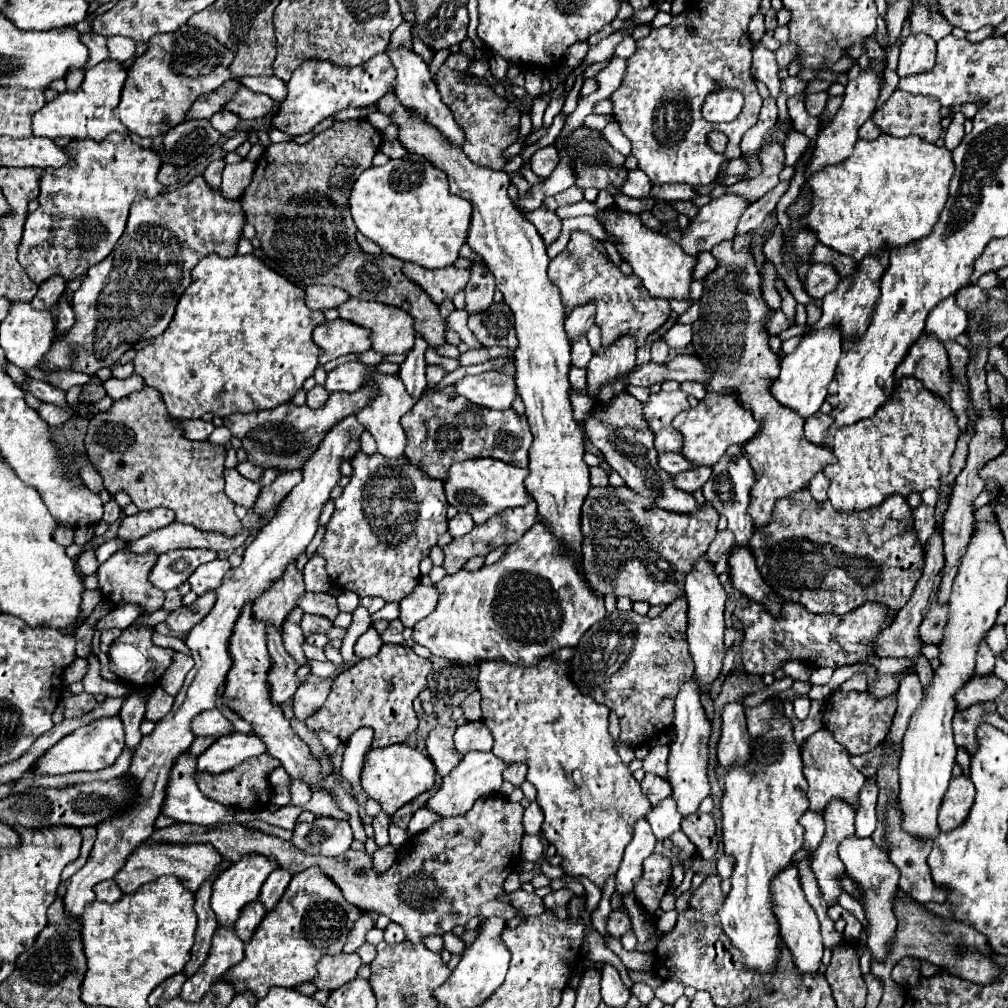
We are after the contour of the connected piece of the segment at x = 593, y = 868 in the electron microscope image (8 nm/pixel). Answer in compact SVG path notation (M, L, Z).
M550 658L534 666L496 660L480 662L478 690L482 694L482 720L494 734L492 752L498 758L502 752L502 760L506 762L524 762L528 766L528 782L536 786L536 802L544 812L542 836L556 848L556 854L562 858L560 866L566 874L586 876L598 888L604 888L606 880L616 874L622 862L624 848L634 836L634 824L646 818L646 812L652 808L640 790L640 782L634 780L630 768L620 760L614 748L614 738L608 732L610 710L582 696L566 676L566 664L554 664Z

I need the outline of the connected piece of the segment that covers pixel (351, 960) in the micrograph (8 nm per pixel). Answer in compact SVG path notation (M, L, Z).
M340 952L336 956L324 956L318 962L318 978L314 980L314 984L320 990L326 988L332 992L342 984L348 984L350 980L354 980L360 966L362 966L362 960L358 954Z

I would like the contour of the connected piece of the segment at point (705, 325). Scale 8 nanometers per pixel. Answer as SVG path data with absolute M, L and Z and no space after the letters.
M730 240L716 244L712 248L712 254L718 258L718 268L712 274L708 274L708 280L704 284L704 294L700 298L700 318L692 324L692 330L694 330L692 344L696 348L696 354L704 360L704 364L712 372L712 378L706 384L706 388L708 390L724 390L724 386L732 386L740 394L740 402L748 410L754 412L754 418L758 422L762 422L760 432L744 444L744 456L748 458L748 462L754 470L754 476L756 476L756 484L750 490L748 514L752 516L754 526L762 528L770 522L774 504L782 496L788 496L788 494L794 494L794 492L806 488L808 482L812 480L812 476L822 472L826 466L834 464L836 456L832 454L830 448L818 446L818 444L812 444L810 440L806 440L802 416L794 414L790 408L782 408L782 404L778 404L778 400L774 400L774 396L770 396L770 384L778 376L780 366L778 366L776 352L772 352L768 346L768 334L764 332L764 322L766 322L766 314L770 312L770 308L764 304L764 300L760 296L760 274L754 264L754 258L748 254L748 250L732 252Z

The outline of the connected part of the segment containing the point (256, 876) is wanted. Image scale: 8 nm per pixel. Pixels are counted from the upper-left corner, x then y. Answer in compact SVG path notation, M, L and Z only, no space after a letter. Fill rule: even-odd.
M250 854L250 856L244 856L240 862L232 864L226 872L222 872L216 880L214 880L214 896L210 898L210 906L216 914L216 922L218 926L222 928L232 928L234 922L238 920L242 908L254 900L258 900L258 894L260 894L260 888L264 884L264 880L268 878L268 874L276 868L274 860L266 858L266 856L260 856L260 854Z

